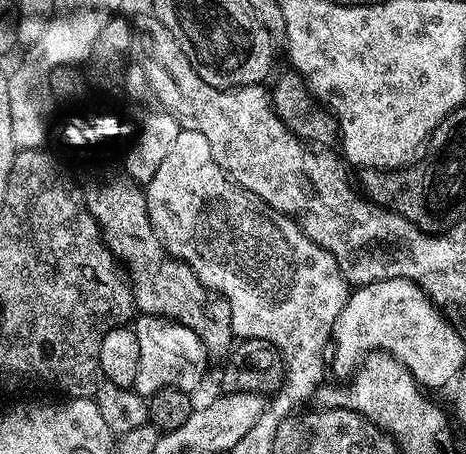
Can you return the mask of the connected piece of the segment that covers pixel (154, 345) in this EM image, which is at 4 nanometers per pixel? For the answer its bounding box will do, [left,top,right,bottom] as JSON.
[131,315,211,399]

